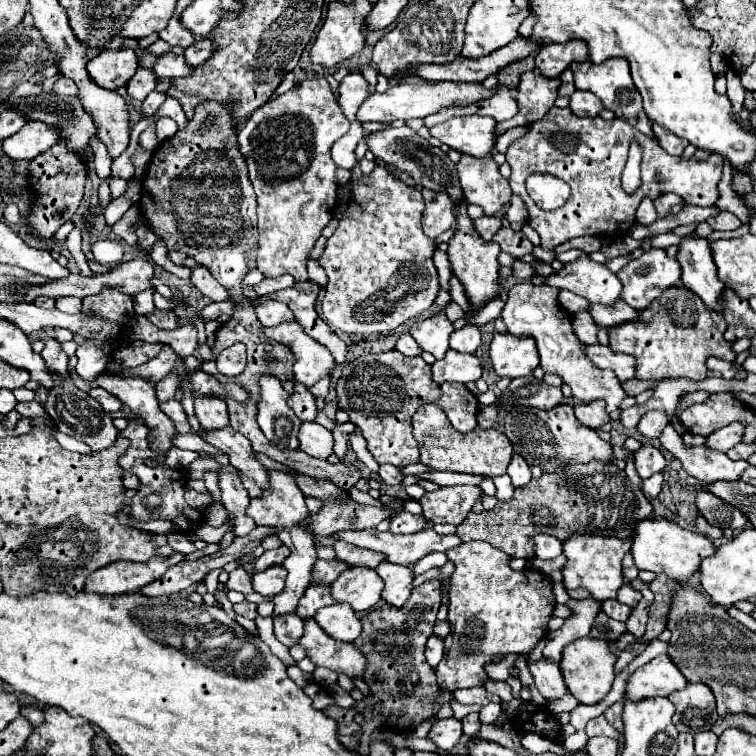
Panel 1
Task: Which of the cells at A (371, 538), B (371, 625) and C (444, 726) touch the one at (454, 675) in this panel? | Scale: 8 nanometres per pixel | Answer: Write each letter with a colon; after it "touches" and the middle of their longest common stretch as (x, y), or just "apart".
A: touches (453, 547)
B: touches (437, 683)
C: apart

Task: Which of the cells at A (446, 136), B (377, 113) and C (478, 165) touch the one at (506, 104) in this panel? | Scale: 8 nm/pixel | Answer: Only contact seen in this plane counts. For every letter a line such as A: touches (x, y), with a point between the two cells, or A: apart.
A: touches (481, 115)
B: touches (479, 101)
C: apart

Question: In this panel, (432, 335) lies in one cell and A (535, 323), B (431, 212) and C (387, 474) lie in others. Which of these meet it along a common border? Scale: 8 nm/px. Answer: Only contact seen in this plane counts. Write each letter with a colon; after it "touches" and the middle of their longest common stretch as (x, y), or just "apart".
A: apart
B: apart
C: apart

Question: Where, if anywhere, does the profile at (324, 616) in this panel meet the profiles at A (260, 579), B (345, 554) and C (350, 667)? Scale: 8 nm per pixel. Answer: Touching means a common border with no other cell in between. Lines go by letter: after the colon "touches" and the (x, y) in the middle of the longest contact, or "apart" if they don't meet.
A: apart
B: apart
C: touches (329, 634)

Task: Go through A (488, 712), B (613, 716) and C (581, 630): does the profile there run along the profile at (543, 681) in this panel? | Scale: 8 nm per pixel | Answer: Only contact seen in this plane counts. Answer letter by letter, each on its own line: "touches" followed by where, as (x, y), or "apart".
A: apart
B: apart
C: touches (551, 660)

